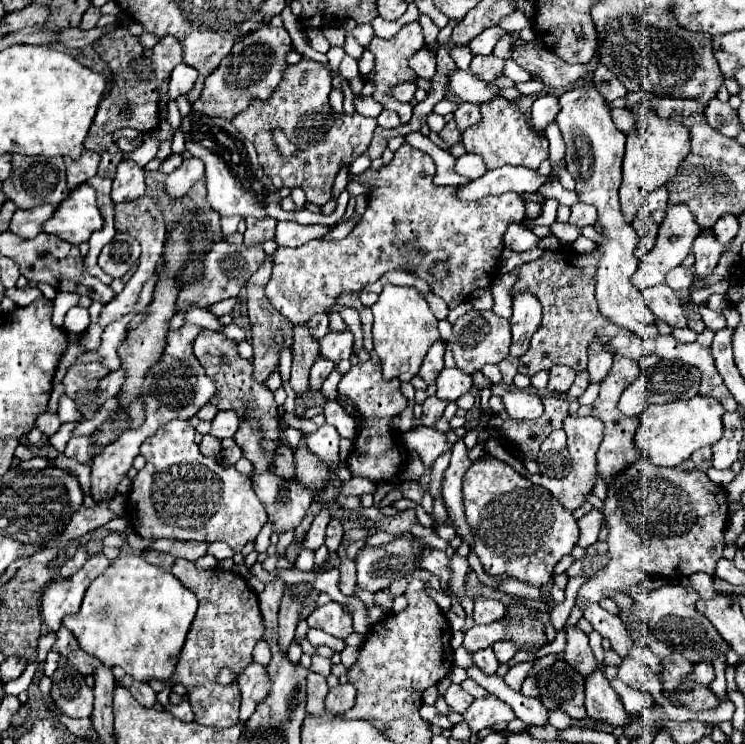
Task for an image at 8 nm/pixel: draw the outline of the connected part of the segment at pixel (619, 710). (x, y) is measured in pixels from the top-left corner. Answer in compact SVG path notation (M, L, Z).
M603 669L595 671L589 679L585 679L585 695L587 715L591 719L609 723L613 727L625 727L631 721L631 715L623 709L619 695L605 679Z

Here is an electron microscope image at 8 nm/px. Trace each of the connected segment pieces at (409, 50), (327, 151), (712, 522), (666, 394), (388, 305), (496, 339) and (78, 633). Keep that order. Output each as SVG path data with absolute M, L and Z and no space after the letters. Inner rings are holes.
M407 23L403 25L403 29L389 41L371 41L369 45L369 51L375 55L375 69L369 73L367 81L375 81L377 83L377 89L373 93L375 101L379 101L385 109L391 109L399 115L401 123L409 123L411 115L413 115L413 107L409 103L399 103L397 99L393 99L389 95L389 91L397 85L397 83L403 83L403 81L413 81L415 75L413 75L413 69L409 67L409 57L417 51L417 47L423 47L425 41L423 41L423 31L421 31L421 25L419 23Z
M301 59L297 65L285 67L283 81L273 91L271 99L255 99L249 103L245 113L237 113L231 121L243 133L243 137L253 141L259 153L259 163L265 175L273 179L273 185L277 189L301 187L307 195L307 201L317 207L323 207L331 199L333 179L343 163L353 163L369 149L373 129L377 127L375 119L359 113L337 115L327 101L321 101L321 87L331 87L331 69L317 61ZM273 129L281 129L289 141L297 145L297 153L293 157L283 157L277 151L277 145L271 137Z
M641 457L613 479L605 499L605 519L609 527L609 555L611 561L605 569L587 579L577 595L575 607L553 643L541 647L545 655L557 655L565 649L567 627L577 625L583 617L587 603L605 599L607 591L627 593L645 575L655 577L689 577L697 571L713 575L719 557L723 555L725 539L723 531L729 519L729 505L725 489L713 483L703 471L699 471L691 459L677 467L653 467L649 459Z
M695 367L665 369L665 371L643 371L621 395L619 411L627 417L639 417L641 411L651 403L669 403L675 399L691 399L699 395L701 373Z
M387 285L379 295L379 301L371 309L375 315L373 321L375 353L381 359L383 379L411 381L419 373L421 361L427 355L429 347L439 339L435 315L431 313L429 305L415 287L397 287L397 285Z
M467 311L453 323L453 335L447 339L447 345L453 351L457 369L461 369L467 375L473 375L479 371L483 365L493 363L497 365L509 355L509 345L511 345L511 327L507 319L497 317L493 311Z
M119 555L85 591L81 611L63 619L79 647L107 667L123 667L137 681L165 681L175 673L197 597L171 573L149 565L143 555Z

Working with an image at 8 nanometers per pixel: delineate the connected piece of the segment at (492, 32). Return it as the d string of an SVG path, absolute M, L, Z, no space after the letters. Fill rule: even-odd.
M489 27L481 35L477 35L467 47L471 49L473 55L491 55L495 49L495 43L499 41L501 35L505 35L505 31L501 27Z

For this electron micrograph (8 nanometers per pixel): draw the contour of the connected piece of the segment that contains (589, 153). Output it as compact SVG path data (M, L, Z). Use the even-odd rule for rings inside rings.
M585 83L583 87L565 91L559 97L561 111L557 115L557 123L563 135L563 141L567 145L565 151L565 167L573 175L583 203L595 205L599 211L599 223L603 225L603 233L609 237L605 243L601 243L603 259L597 269L597 303L599 311L615 325L627 329L627 331L639 331L641 327L655 325L655 315L649 311L649 305L645 303L643 295L633 287L631 277L637 271L637 257L633 253L637 245L637 233L633 225L625 223L621 209L619 209L619 185L621 185L621 161L625 153L625 135L617 131L617 127L611 121L611 111L607 107L607 101L597 91L595 83Z

